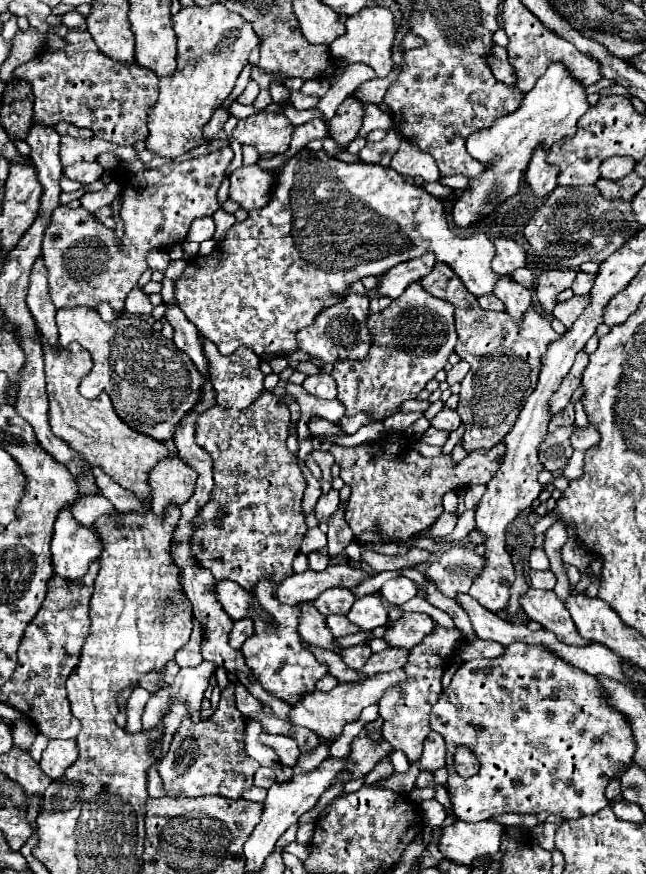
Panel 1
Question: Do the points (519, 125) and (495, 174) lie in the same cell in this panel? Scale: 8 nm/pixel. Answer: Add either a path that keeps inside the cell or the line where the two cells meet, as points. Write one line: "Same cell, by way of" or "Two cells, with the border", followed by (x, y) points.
Same cell, by way of (514, 151)

